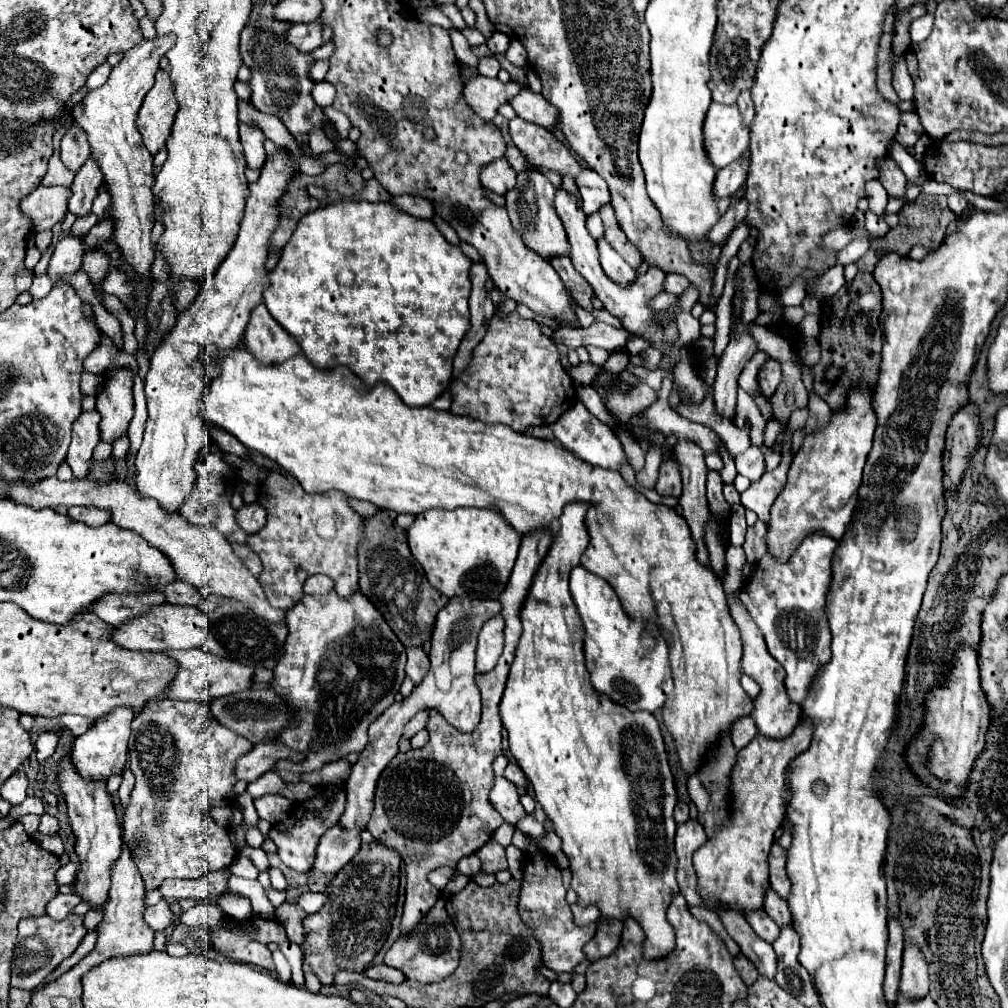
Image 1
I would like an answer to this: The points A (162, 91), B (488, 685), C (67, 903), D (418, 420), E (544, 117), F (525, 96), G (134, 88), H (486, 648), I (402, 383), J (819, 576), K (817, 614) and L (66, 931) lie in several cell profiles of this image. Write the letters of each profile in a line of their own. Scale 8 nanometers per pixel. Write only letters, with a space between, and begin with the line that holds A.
A
B
C
D
E F
G
H
I
J K
L

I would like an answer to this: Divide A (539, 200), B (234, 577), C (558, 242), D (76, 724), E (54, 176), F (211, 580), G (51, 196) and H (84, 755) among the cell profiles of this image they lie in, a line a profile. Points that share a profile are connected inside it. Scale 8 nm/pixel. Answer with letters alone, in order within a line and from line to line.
A C
B F
D
E
G
H

